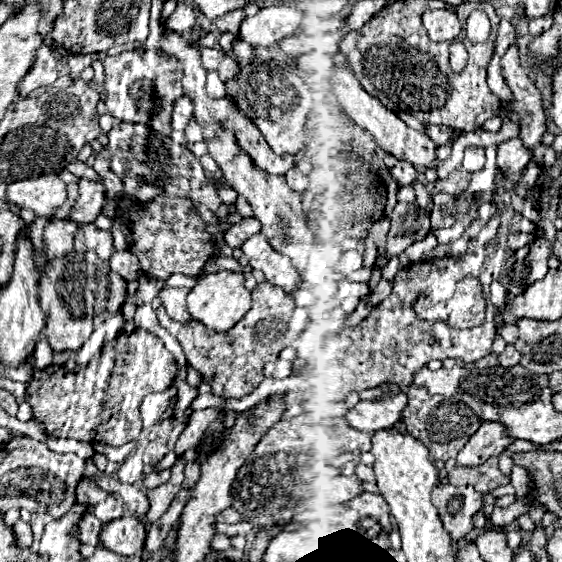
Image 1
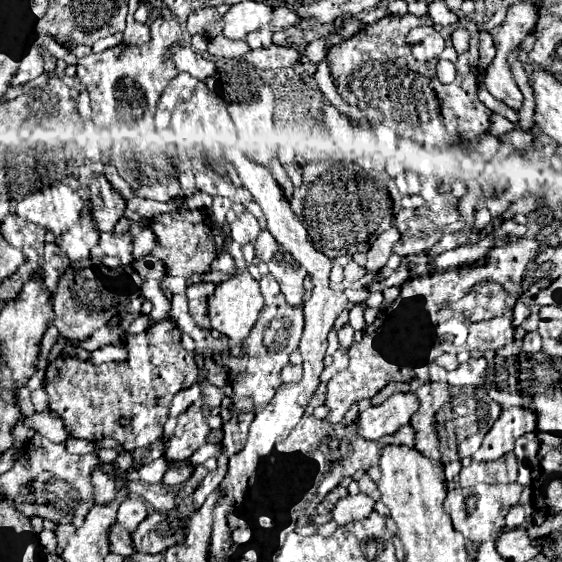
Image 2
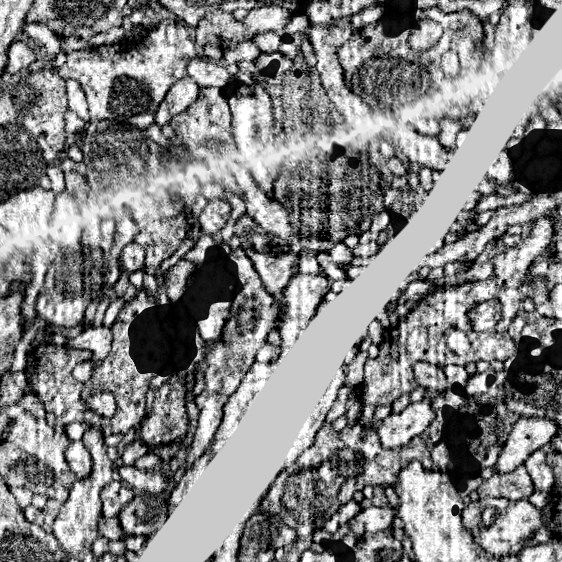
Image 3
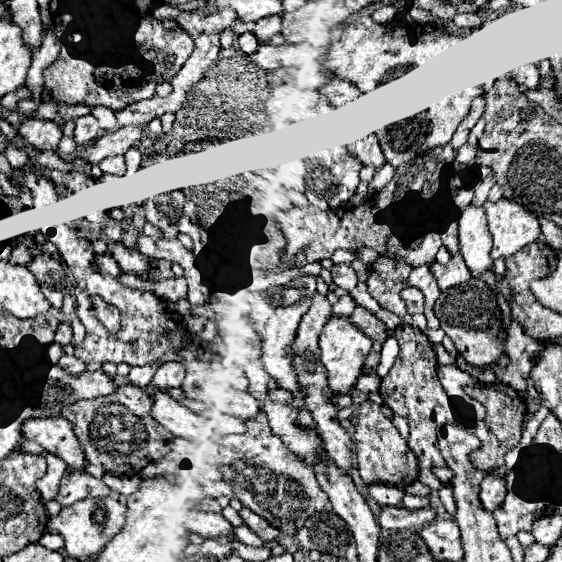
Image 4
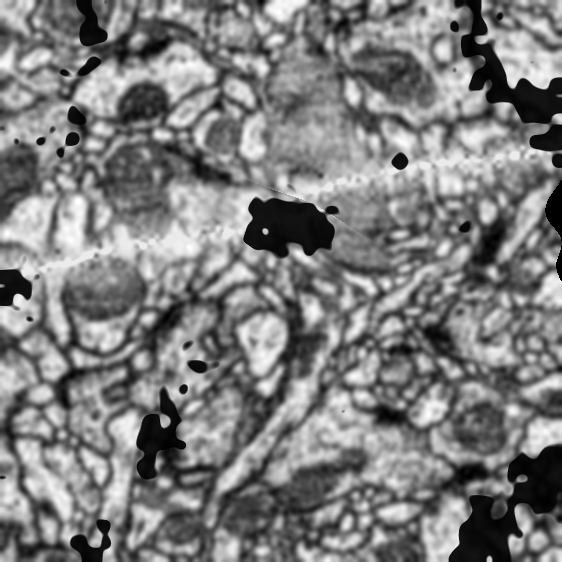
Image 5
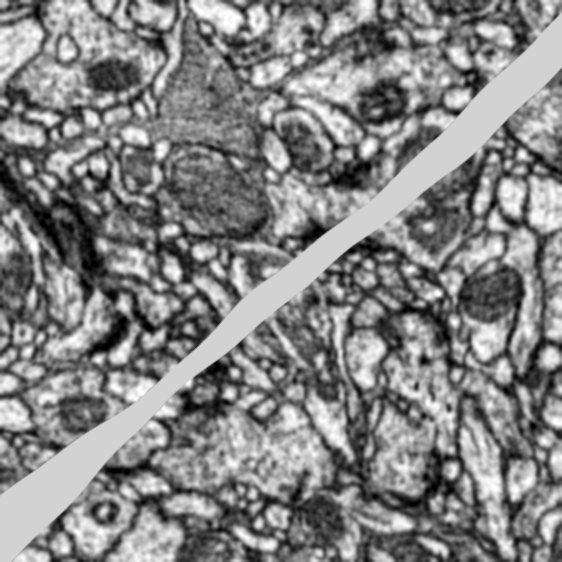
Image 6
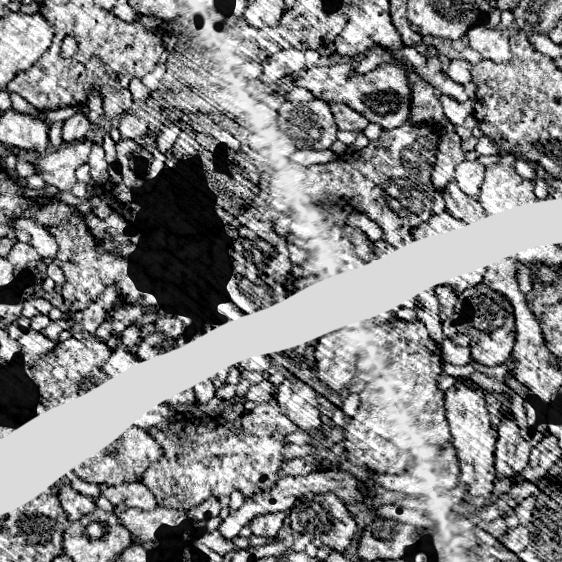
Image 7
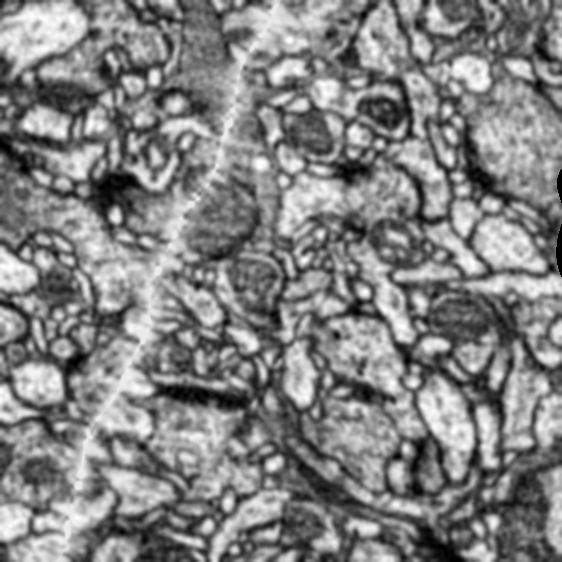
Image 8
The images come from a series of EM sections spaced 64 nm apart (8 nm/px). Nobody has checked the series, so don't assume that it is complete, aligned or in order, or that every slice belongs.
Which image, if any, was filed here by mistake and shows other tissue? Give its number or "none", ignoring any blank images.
none

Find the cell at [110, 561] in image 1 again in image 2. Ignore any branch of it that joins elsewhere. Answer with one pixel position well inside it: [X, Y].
[152, 561]

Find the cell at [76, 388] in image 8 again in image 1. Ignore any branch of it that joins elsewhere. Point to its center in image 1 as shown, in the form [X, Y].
[442, 424]

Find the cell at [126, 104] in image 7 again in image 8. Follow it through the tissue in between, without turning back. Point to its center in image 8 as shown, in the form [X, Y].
[133, 86]

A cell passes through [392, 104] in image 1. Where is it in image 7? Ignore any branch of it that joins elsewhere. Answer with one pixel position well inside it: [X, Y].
[109, 53]

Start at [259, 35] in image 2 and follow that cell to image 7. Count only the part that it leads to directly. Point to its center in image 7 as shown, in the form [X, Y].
[265, 11]

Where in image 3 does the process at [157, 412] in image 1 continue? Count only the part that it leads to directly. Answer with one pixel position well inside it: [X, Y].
[155, 384]

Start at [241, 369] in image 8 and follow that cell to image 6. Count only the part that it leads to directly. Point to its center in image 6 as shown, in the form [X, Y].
[294, 392]

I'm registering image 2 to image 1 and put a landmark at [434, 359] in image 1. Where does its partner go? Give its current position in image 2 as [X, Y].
[446, 353]

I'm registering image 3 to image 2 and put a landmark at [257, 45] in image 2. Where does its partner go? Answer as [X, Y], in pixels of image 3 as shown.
[265, 49]

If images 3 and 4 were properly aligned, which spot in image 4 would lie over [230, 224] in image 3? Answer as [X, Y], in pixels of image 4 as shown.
[327, 277]

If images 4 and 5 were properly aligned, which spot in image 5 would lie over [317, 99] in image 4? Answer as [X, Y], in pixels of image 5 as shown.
[216, 99]

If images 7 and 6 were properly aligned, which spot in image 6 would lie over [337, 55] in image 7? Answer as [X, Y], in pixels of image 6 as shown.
[325, 54]

